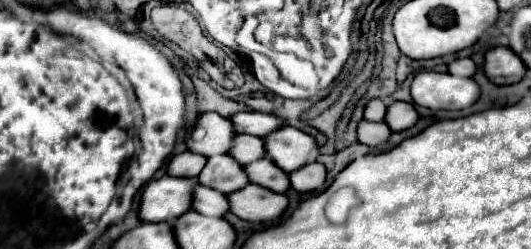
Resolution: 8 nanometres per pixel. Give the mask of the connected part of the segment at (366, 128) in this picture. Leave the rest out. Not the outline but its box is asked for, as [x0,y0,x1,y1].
[358,121,390,145]

